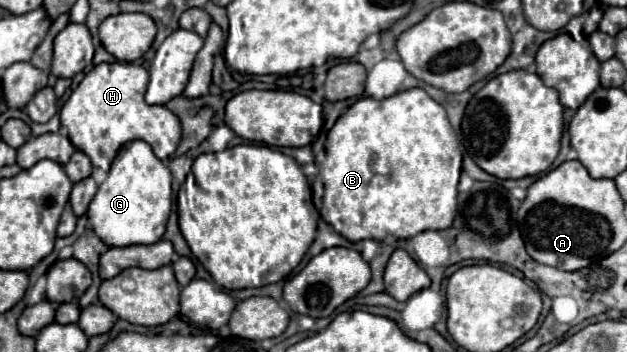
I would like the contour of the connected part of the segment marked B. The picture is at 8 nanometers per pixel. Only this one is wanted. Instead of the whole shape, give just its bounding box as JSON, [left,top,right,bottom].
[317,89,463,243]

